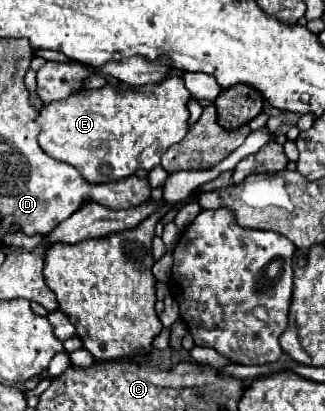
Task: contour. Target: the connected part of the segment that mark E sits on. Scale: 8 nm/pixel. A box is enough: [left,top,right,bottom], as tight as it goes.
[37,85,188,183]

